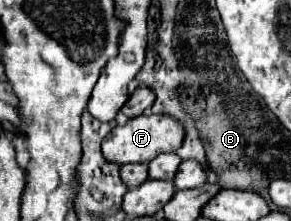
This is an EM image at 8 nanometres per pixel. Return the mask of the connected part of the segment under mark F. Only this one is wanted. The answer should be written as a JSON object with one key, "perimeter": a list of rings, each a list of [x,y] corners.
{"perimeter":[[[150,114],[150,116],[136,116],[130,118],[126,124],[116,126],[106,140],[102,142],[102,154],[106,160],[116,164],[128,164],[128,162],[144,162],[148,164],[162,152],[176,152],[184,142],[184,126],[180,120],[168,116],[168,114]]]}

